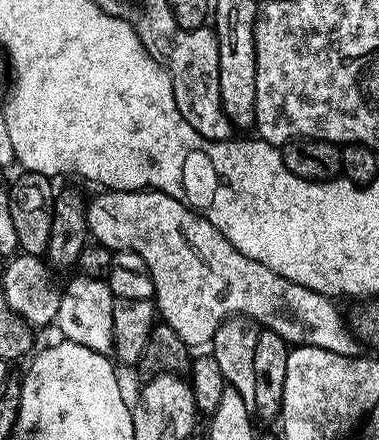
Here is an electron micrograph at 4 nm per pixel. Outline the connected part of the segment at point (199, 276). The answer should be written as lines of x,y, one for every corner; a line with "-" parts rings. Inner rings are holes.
110,190
100,191
100,196
90,197
87,204
87,231
90,239
97,244
104,244
106,248
112,249
115,252
132,252
133,254
141,254
141,258
145,258
145,266
149,266
149,274
153,278
153,286
155,287
155,295
153,303
157,309
158,315
161,317
162,323
173,326
174,332
181,337
181,342
187,344
188,349
195,350
198,344
204,346
210,345
212,338
217,334
219,326
226,320
235,317
254,320
256,325
262,326
268,332
276,332
281,334
281,338
289,346
313,346
321,350
329,350
333,354
341,354
342,356
357,356
360,355
361,340
354,331
347,329
347,324
343,321
343,316
339,313
339,308
334,299
329,296
322,296
317,290
309,290
305,286
301,286
297,282
289,282
289,278
281,278
281,274
277,274
273,270
269,270
269,266
261,266
261,262
257,262
253,258
249,258
245,254
241,254
241,250
234,248
229,241
222,236
221,233
211,225
199,213
191,211
183,200
173,198
164,192
156,192
154,190
144,190
141,192
113,192

